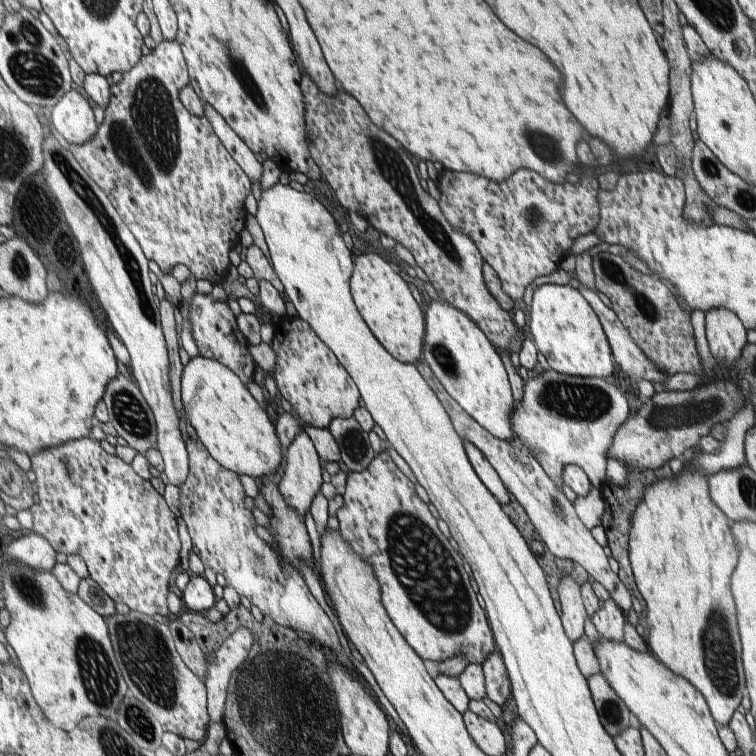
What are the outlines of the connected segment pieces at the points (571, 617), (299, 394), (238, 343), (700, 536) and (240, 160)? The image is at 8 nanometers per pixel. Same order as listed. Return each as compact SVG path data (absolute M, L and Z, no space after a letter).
M572 575L564 576L558 586L562 603L562 626L570 642L576 642L585 635L584 621L589 617L582 602L580 588Z
M281 316L277 324L273 324L275 335L270 343L274 354L276 354L276 368L271 374L281 397L286 399L292 406L293 412L281 410L278 416L277 434L280 436L282 444L282 454L286 455L288 446L297 438L298 434L309 426L320 429L328 429L334 418L350 418L356 413L360 406L360 388L350 378L349 372L338 362L337 356L330 350L321 338L318 338L317 332L309 326L309 323L300 317Z
M196 292L192 296L190 310L188 310L188 324L201 357L218 360L234 371L234 374L242 374L242 382L246 382L246 385L254 379L259 379L260 373L250 354L249 342L240 332L236 315L233 314L233 310L230 310L226 301L218 302L218 299L210 294Z
M688 468L676 478L664 478L662 482L654 482L646 488L645 498L632 516L629 534L630 565L636 587L646 601L644 624L648 633L645 643L649 652L697 688L718 726L729 724L742 698L749 694L742 664L736 606L730 590L730 578L738 564L738 546L732 536L731 525L732 521L710 498L708 477Z
M203 102L205 106L205 118L209 120L210 126L221 138L221 142L228 148L229 154L237 160L238 166L249 175L249 178L254 178L254 182L262 180L262 164L256 160L254 152L246 146L246 144L238 137L238 134L228 126L226 120L214 110L214 106L210 106L208 102Z

